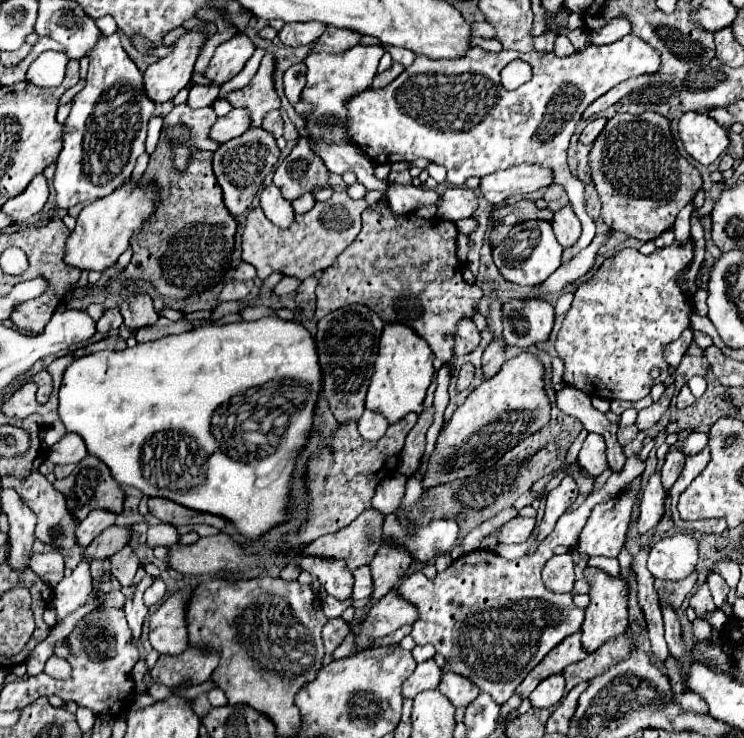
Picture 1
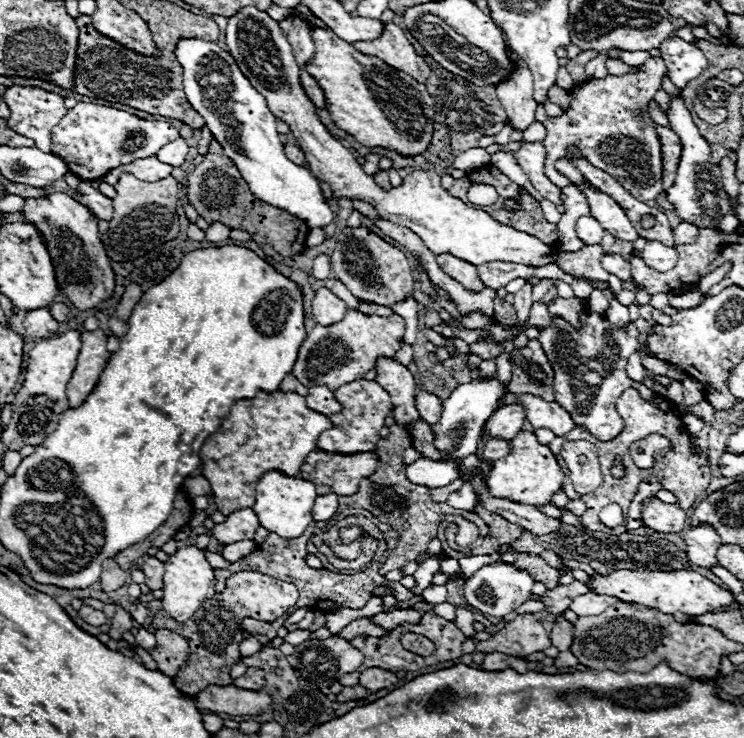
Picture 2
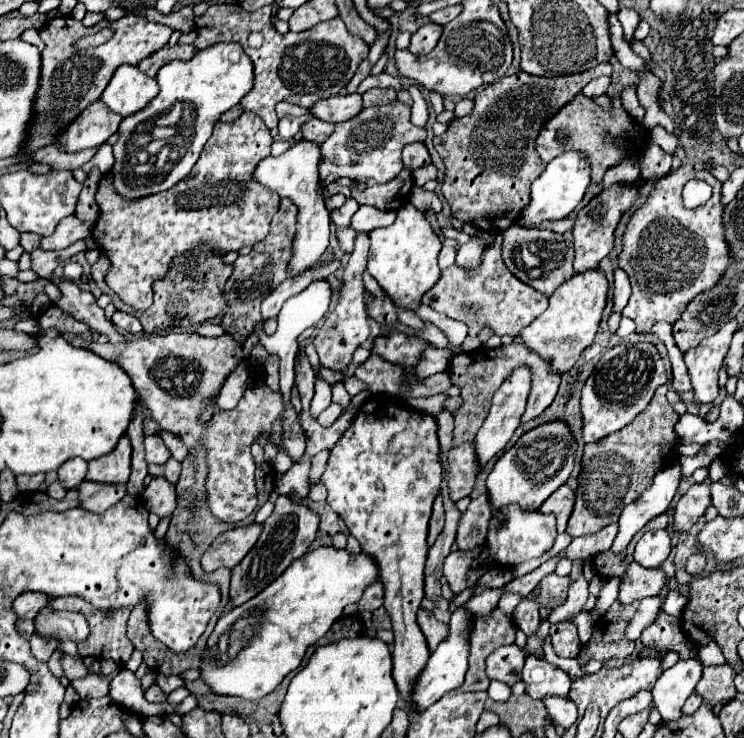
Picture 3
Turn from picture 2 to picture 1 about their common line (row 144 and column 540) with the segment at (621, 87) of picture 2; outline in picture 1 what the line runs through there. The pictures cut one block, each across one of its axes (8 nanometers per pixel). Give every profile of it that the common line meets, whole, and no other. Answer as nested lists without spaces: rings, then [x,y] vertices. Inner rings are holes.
[[[630,456],[622,472],[612,474],[602,488],[592,490],[576,510],[560,516],[556,528],[538,546],[534,556],[506,560],[494,552],[474,550],[454,560],[436,576],[436,580],[428,580],[422,572],[404,578],[398,592],[420,612],[420,620],[412,626],[414,642],[432,642],[432,646],[448,662],[444,672],[466,676],[480,688],[480,692],[486,692],[494,696],[494,702],[504,704],[514,694],[522,678],[554,646],[582,628],[584,608],[574,604],[572,594],[556,594],[548,590],[542,584],[542,566],[548,558],[552,558],[552,550],[556,546],[574,546],[592,508],[622,494],[630,482],[642,474],[644,466],[646,464],[636,456]]]

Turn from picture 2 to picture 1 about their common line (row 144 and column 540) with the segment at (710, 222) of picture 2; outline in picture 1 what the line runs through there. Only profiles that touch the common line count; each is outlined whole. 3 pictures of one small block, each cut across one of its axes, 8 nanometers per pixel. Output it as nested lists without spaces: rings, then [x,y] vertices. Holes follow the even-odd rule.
[[[562,674],[550,676],[546,680],[542,680],[536,690],[528,696],[532,708],[550,708],[554,706],[564,694],[564,678]]]

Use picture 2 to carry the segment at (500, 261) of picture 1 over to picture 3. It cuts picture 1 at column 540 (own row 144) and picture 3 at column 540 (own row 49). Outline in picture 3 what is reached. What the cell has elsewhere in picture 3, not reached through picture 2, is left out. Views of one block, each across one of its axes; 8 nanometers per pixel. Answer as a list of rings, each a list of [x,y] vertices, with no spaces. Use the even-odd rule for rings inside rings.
[[[568,150],[556,156],[554,160],[546,164],[546,170],[542,172],[542,176],[534,180],[530,206],[526,206],[518,224],[526,226],[526,224],[538,224],[542,220],[566,218],[576,208],[576,204],[582,200],[588,184],[590,184],[590,160],[586,158],[586,154],[578,150]]]

